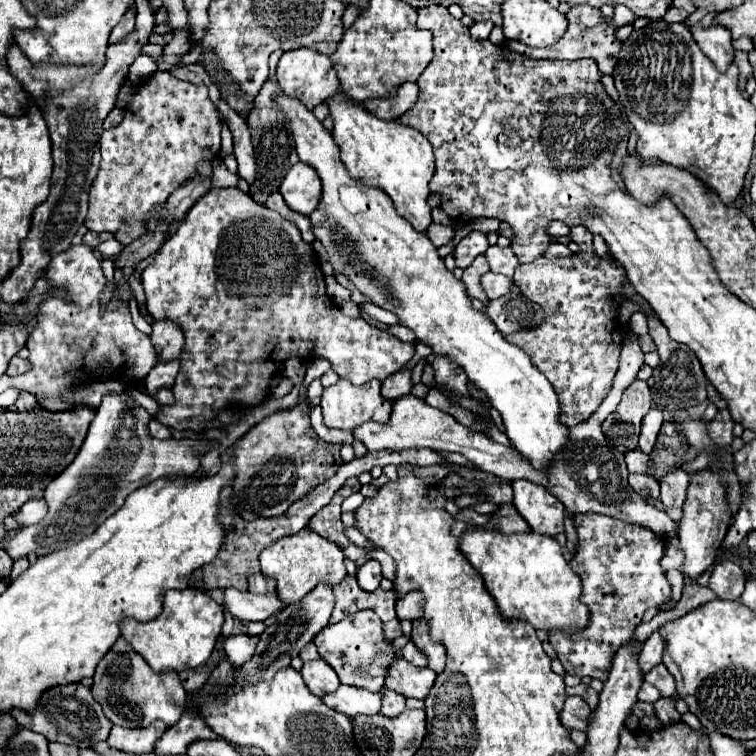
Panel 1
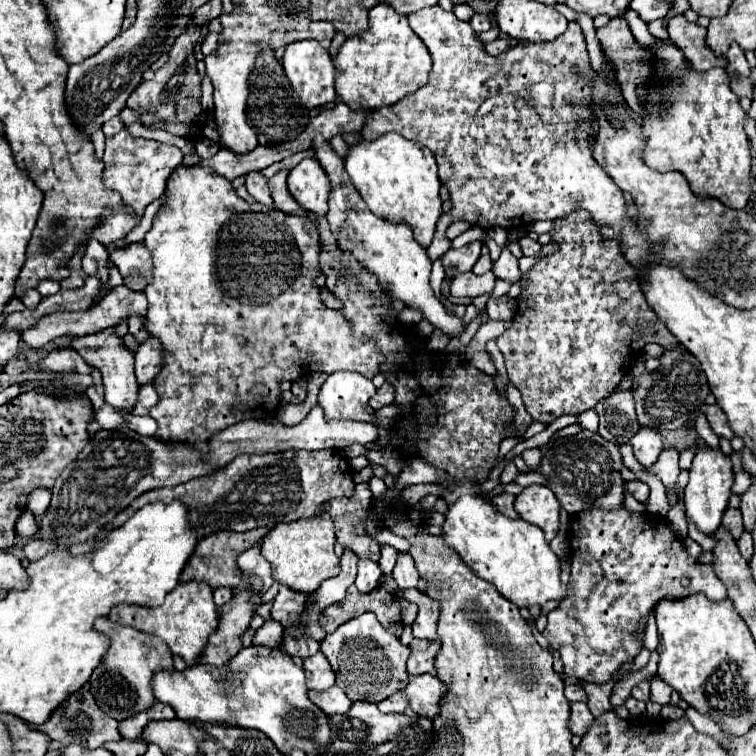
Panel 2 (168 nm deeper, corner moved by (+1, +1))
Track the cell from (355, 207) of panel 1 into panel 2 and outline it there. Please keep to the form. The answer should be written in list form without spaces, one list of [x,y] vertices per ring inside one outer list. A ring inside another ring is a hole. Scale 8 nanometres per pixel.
[[[316,138],[316,142],[312,142],[312,150],[332,184],[330,198],[328,198],[330,210],[326,212],[326,220],[330,224],[332,234],[336,236],[340,250],[350,252],[354,258],[358,258],[358,262],[368,272],[376,274],[378,282],[388,290],[388,296],[392,300],[400,300],[408,308],[420,310],[422,318],[428,320],[434,328],[438,328],[442,334],[446,334],[450,338],[458,338],[466,330],[464,320],[460,316],[456,316],[454,312],[448,312],[446,306],[436,298],[436,294],[430,286],[432,260],[430,260],[426,248],[420,248],[418,242],[414,240],[412,228],[404,222],[398,224],[398,222],[384,220],[368,210],[366,202],[360,198],[358,190],[352,186],[352,182],[344,170],[344,162],[340,160],[340,156],[336,156],[330,142],[324,142],[324,138]]]

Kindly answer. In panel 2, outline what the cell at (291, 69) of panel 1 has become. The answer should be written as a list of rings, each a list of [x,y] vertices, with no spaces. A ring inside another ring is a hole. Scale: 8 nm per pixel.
[[[300,40],[300,42],[288,44],[284,58],[282,58],[282,66],[284,66],[286,78],[292,90],[298,94],[304,108],[314,110],[314,108],[326,106],[328,102],[336,100],[336,90],[334,90],[336,68],[334,68],[334,62],[328,50],[324,50],[316,40]]]

